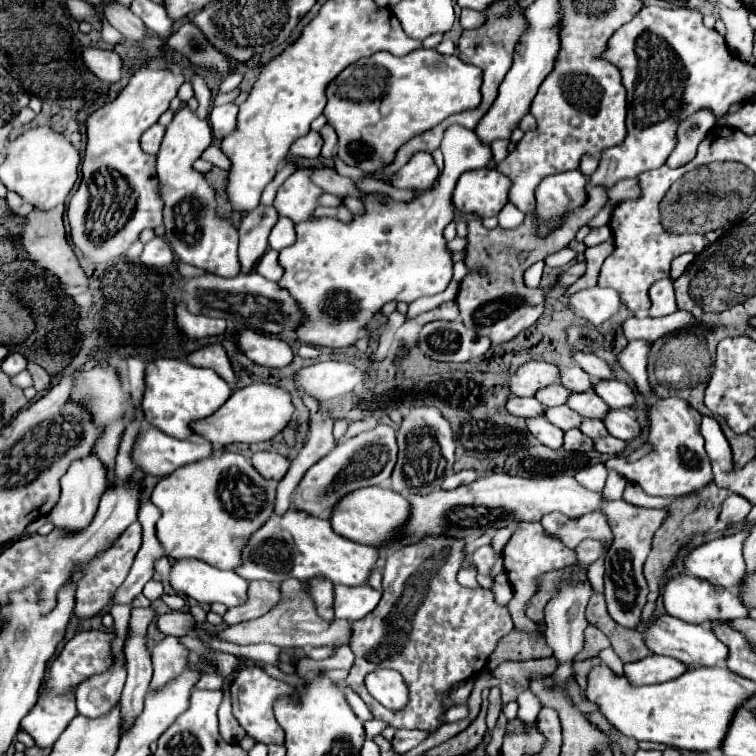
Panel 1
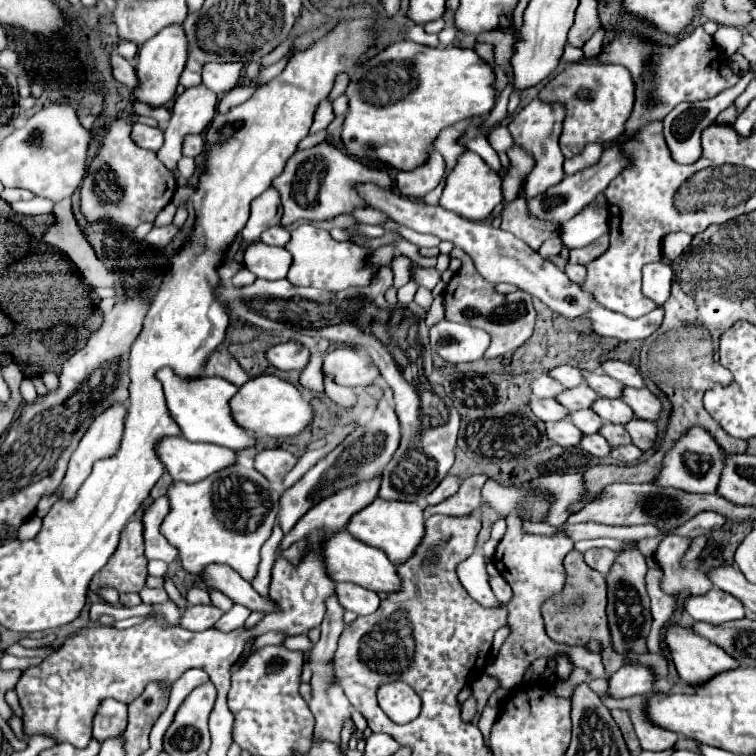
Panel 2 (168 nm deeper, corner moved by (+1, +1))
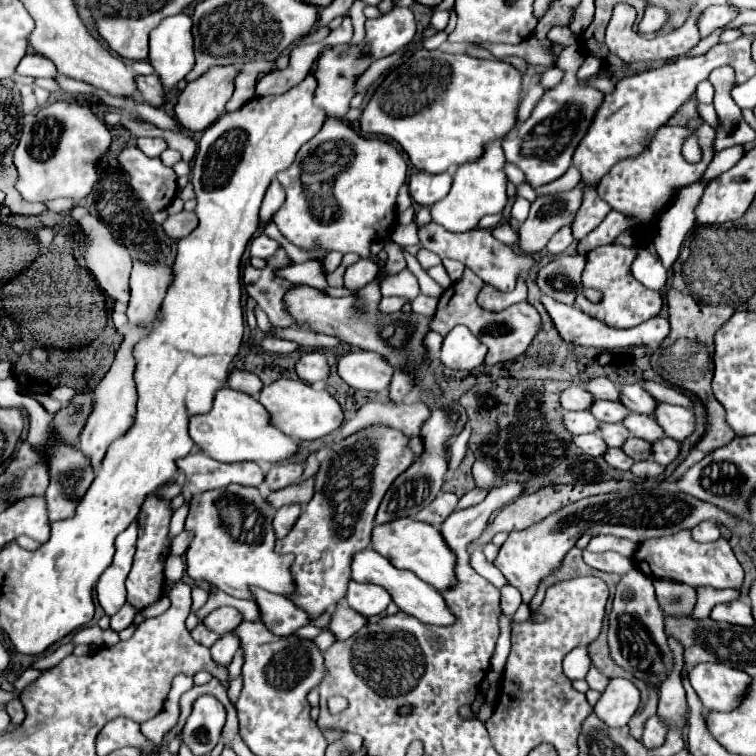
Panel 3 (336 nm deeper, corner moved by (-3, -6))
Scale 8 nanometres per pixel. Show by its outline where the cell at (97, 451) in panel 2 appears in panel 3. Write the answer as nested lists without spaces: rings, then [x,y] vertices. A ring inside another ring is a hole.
[[[134,325],[122,339],[118,351],[116,351],[116,357],[114,357],[114,363],[110,367],[110,371],[104,375],[104,379],[98,383],[98,387],[94,389],[92,393],[92,411],[86,419],[86,425],[80,433],[80,449],[84,453],[90,455],[92,459],[92,465],[100,465],[100,461],[104,459],[104,453],[108,449],[108,445],[118,439],[126,429],[128,425],[132,425],[132,413],[136,413],[136,399],[138,399],[138,393],[136,393],[136,383],[134,383],[134,369],[136,369],[136,361],[134,361],[134,345],[144,339],[146,335],[150,333],[150,327],[144,327],[144,325]]]

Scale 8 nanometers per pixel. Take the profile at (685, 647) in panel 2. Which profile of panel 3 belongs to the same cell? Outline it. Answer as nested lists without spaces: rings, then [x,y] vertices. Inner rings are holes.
[[[700,663],[690,671],[690,683],[708,711],[734,711],[740,707],[752,679],[720,663]]]

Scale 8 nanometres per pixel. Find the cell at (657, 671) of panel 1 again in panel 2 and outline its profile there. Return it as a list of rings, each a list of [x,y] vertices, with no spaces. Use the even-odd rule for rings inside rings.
[[[624,664],[610,676],[610,694],[616,698],[650,694],[656,684],[656,674],[644,664]]]

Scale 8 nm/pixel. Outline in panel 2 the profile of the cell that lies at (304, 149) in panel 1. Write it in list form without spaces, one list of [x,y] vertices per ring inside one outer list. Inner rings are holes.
[[[328,100],[320,102],[320,108],[318,108],[316,116],[314,116],[314,124],[312,124],[312,128],[310,128],[310,134],[316,134],[316,132],[324,130],[324,128],[326,128],[332,120],[334,120],[334,114],[332,114],[332,104],[330,104]]]

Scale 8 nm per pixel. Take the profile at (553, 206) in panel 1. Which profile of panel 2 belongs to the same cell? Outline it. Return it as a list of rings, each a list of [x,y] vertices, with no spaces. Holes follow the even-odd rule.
[[[532,100],[508,124],[508,130],[514,138],[514,142],[524,146],[528,152],[532,152],[532,156],[536,160],[534,170],[530,172],[528,180],[524,182],[524,192],[526,192],[528,200],[532,200],[534,196],[546,192],[550,186],[564,180],[564,170],[562,170],[564,156],[562,156],[560,146],[558,146],[558,136],[562,132],[562,120],[564,120],[564,108],[560,108],[560,104],[552,106],[552,104],[544,104],[540,100]]]

